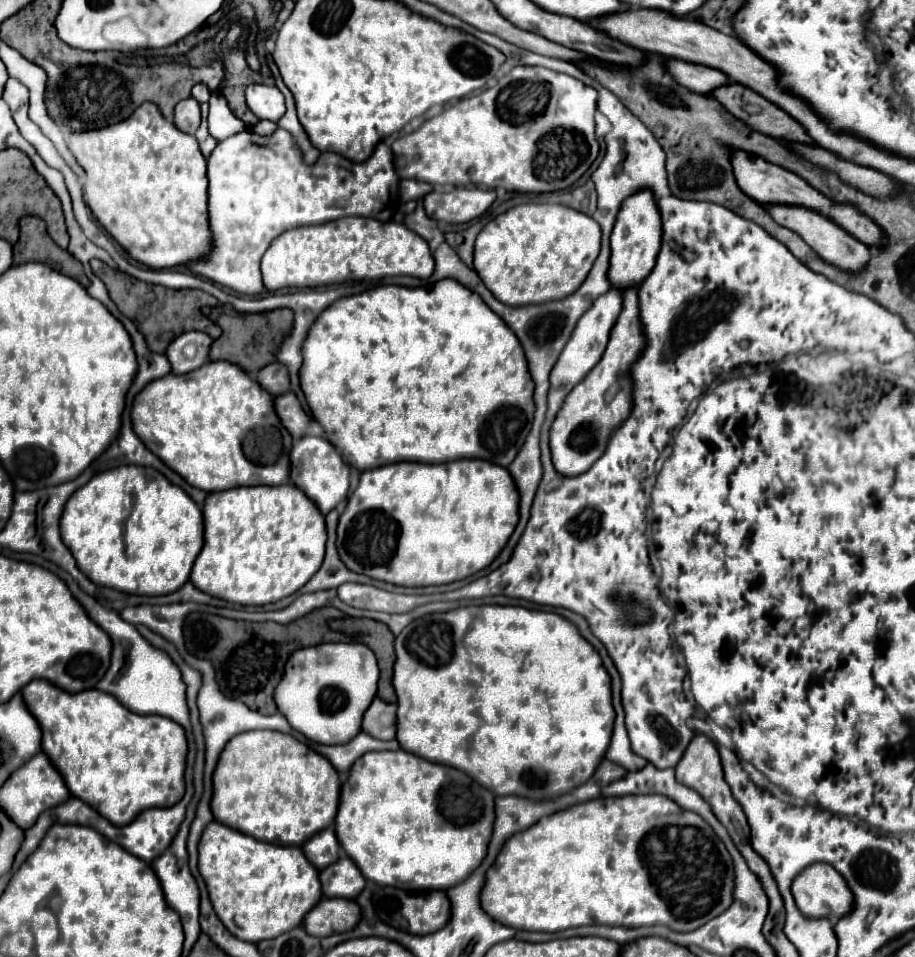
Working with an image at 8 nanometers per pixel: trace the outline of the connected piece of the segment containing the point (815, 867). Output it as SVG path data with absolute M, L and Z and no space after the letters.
M824 862L806 866L806 870L794 878L790 890L798 910L808 918L842 918L842 914L850 912L850 906L854 904L846 880Z

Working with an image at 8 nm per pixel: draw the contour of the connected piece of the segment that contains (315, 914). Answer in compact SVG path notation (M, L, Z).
M322 898L304 918L304 930L316 938L348 932L358 924L358 904L346 898Z

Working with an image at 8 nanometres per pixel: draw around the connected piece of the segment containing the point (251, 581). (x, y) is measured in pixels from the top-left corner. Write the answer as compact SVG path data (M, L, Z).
M292 484L212 492L204 500L202 518L204 546L190 582L214 598L244 606L278 602L300 590L324 560L324 516Z

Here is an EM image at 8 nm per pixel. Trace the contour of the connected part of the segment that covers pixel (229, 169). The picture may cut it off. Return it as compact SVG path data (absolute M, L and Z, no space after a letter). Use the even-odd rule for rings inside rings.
M278 128L272 136L258 136L252 130L238 132L222 140L208 158L208 208L210 208L210 226L214 234L214 250L206 262L194 262L190 268L212 282L218 282L226 288L232 288L242 294L260 294L264 284L260 278L260 258L268 250L274 238L282 232L298 226L316 226L344 216L364 216L376 220L390 220L400 206L398 184L400 178L394 170L394 154L388 144L380 142L374 154L366 162L350 162L340 154L322 152L318 162L308 166L304 164L301 151L296 147L292 135ZM284 139L289 150L284 154Z

